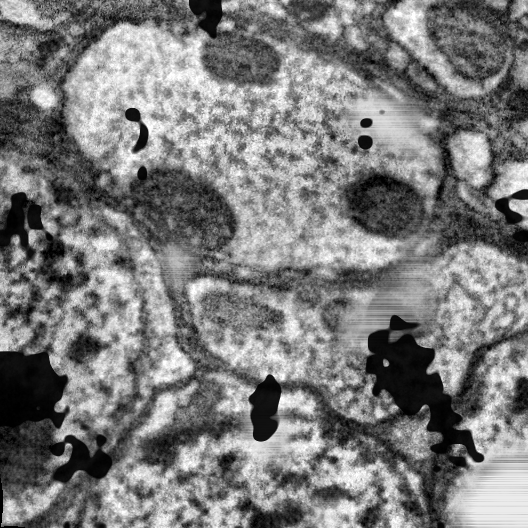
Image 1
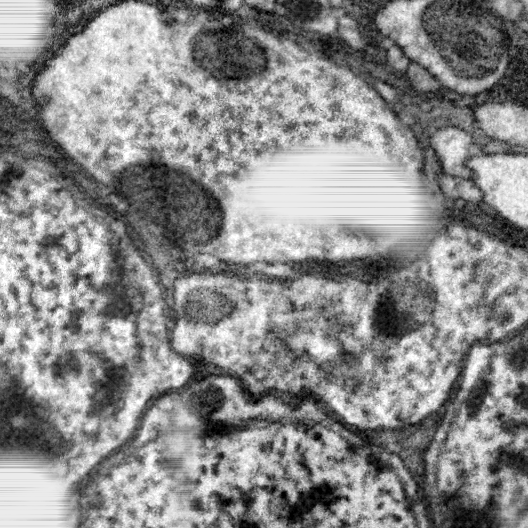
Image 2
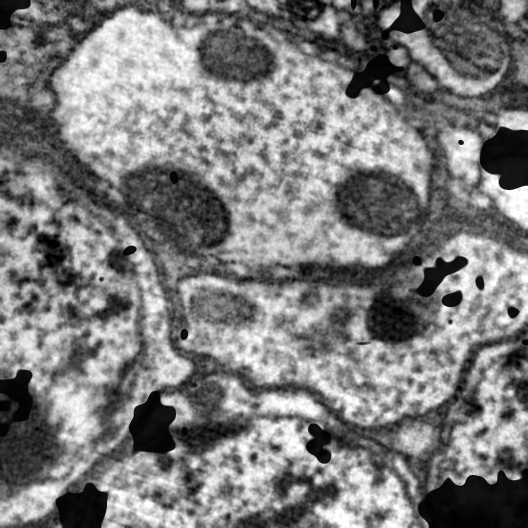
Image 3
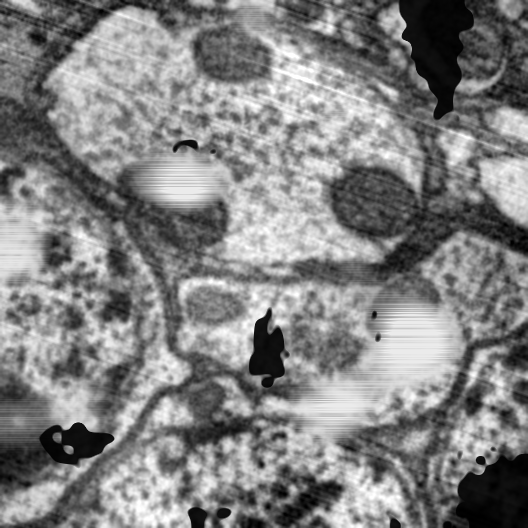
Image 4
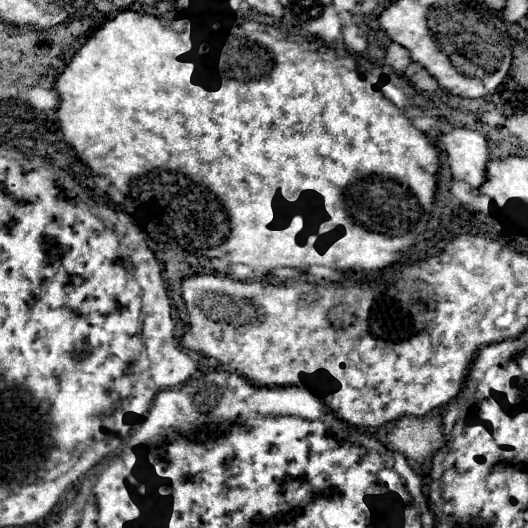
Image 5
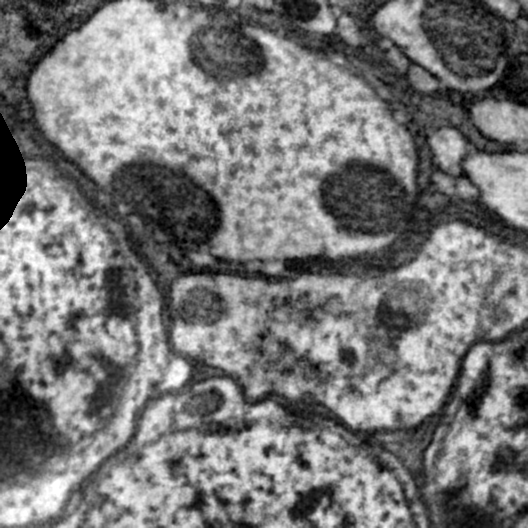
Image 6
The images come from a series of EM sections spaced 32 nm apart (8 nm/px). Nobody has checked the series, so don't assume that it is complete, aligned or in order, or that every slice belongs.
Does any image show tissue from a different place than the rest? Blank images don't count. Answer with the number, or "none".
none

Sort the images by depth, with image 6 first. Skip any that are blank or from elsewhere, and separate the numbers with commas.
6, 2, 4, 3, 5, 1

